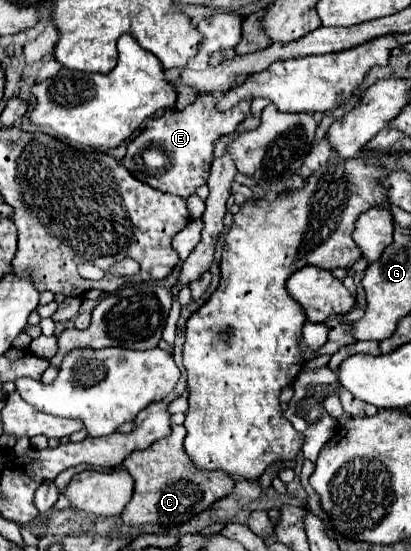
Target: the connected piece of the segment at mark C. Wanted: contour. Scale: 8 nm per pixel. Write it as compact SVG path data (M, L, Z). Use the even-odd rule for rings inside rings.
M173 424L173 432L157 440L145 450L135 450L123 460L121 468L127 470L135 482L133 498L125 506L121 520L129 526L163 526L165 530L175 530L191 516L207 510L217 500L229 496L233 492L233 480L225 472L207 472L193 468L191 460L187 458L183 450L183 438L185 438L185 426Z

